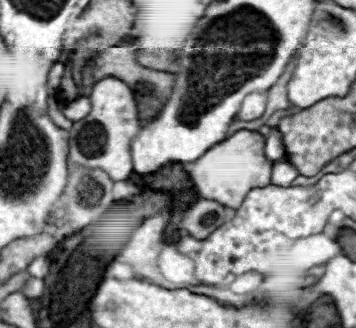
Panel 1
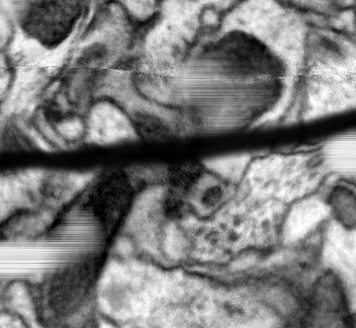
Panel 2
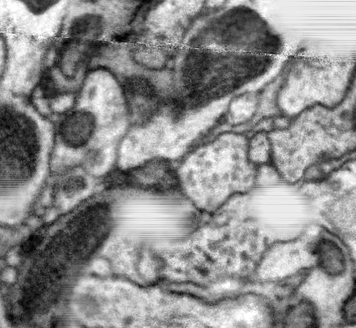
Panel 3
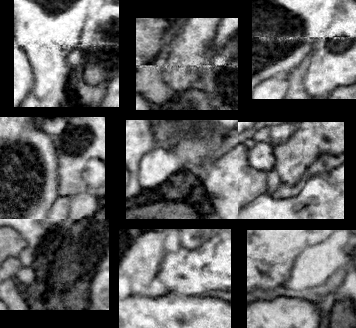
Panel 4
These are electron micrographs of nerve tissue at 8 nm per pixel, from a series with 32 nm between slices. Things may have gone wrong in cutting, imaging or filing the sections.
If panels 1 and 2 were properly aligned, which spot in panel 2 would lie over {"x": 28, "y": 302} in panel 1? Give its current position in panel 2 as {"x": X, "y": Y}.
{"x": 30, "y": 290}

